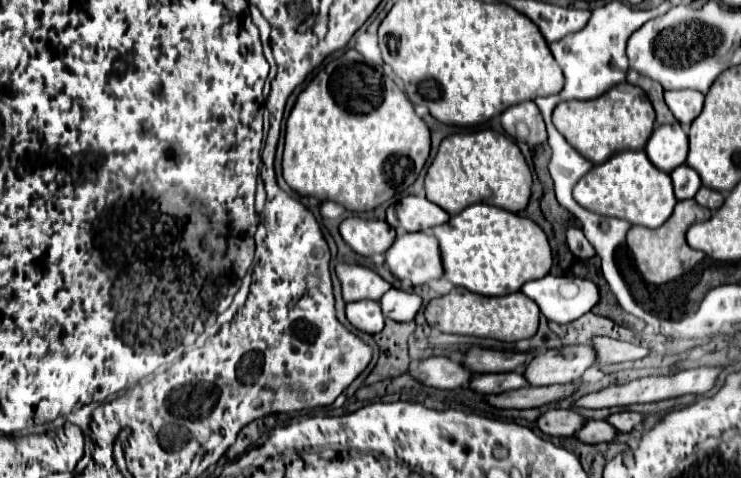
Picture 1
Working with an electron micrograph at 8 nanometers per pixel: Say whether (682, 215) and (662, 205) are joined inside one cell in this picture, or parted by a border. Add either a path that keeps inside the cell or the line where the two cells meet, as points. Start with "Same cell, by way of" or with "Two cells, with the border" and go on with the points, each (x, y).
Two cells, with the border (632, 225), (646, 226), (652, 229), (661, 227), (673, 214), (678, 201)

